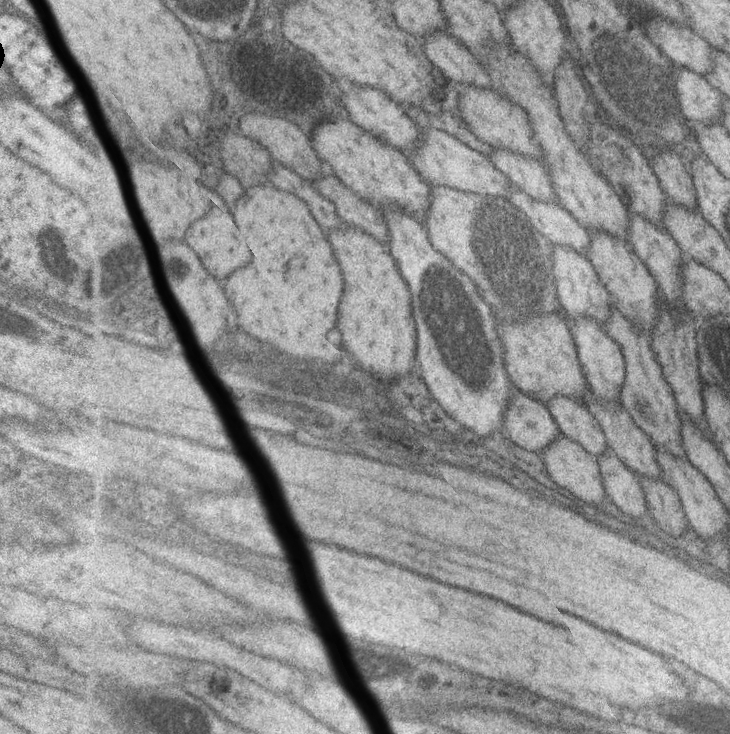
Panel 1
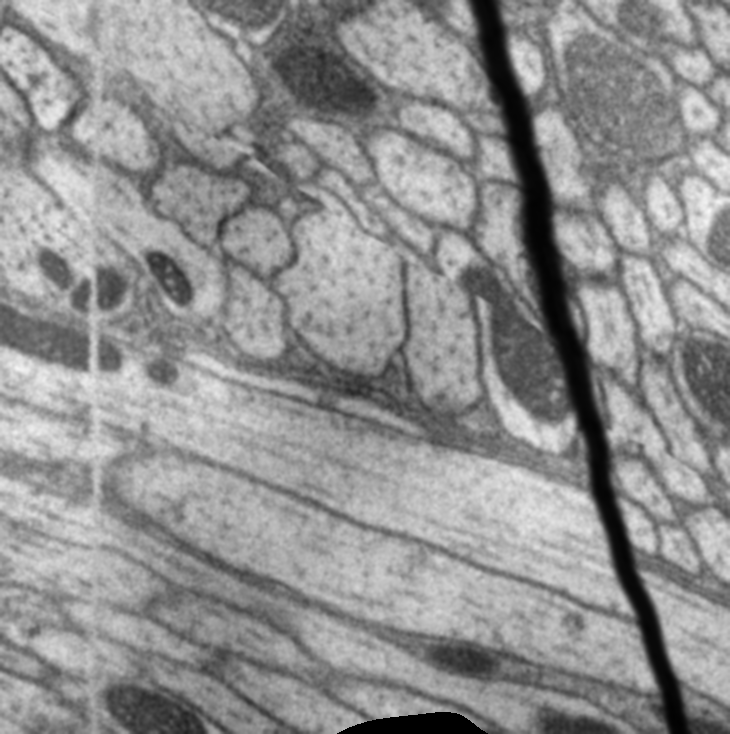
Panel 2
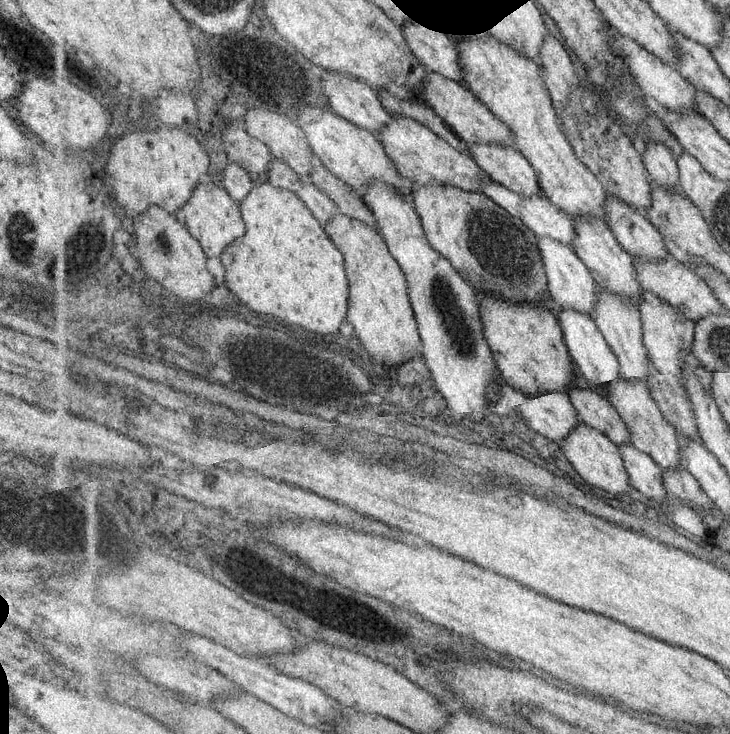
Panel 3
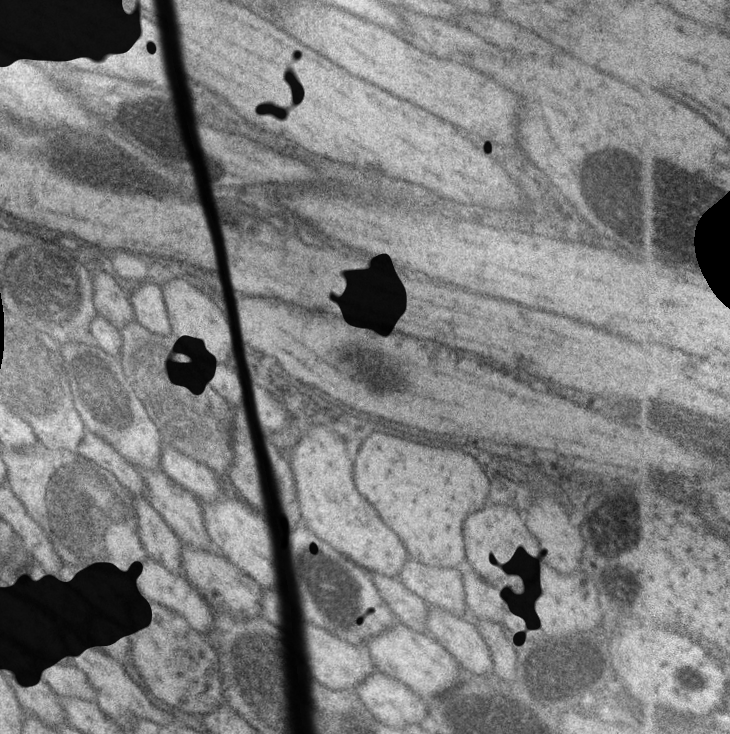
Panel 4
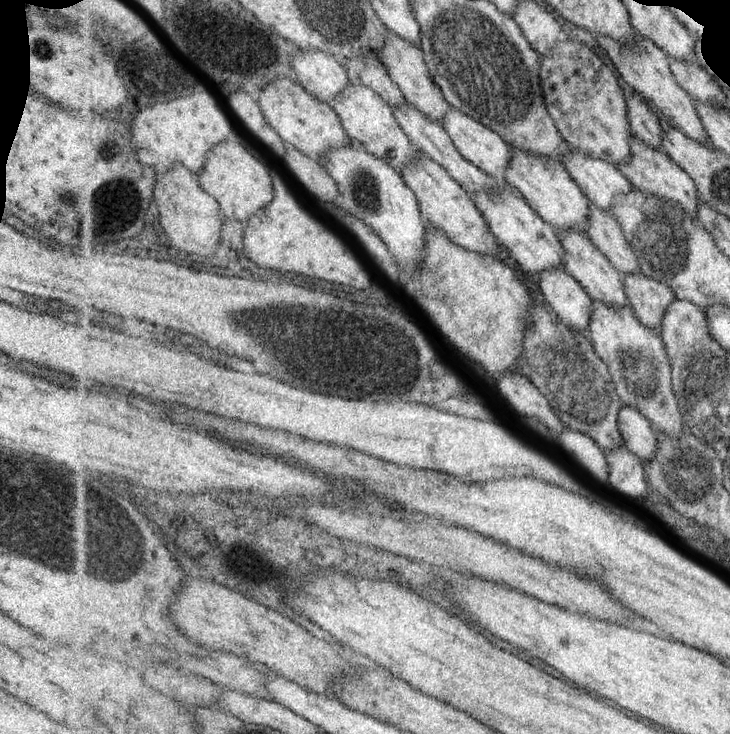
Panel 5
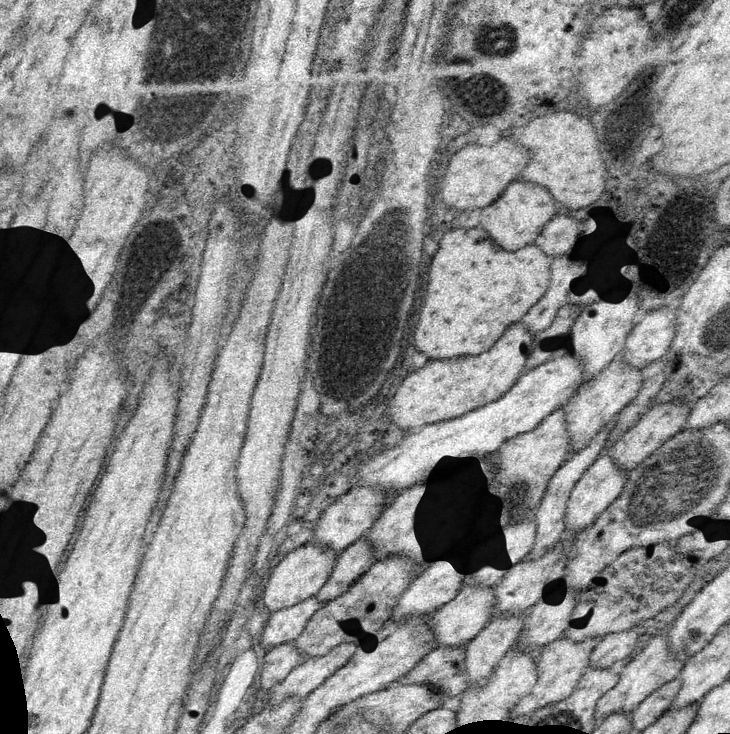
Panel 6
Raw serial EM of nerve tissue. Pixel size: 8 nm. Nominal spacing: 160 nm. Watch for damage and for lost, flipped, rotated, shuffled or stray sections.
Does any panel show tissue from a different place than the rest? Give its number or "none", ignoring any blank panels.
none

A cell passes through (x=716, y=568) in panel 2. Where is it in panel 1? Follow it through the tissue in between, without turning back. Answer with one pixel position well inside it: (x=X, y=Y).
(x=705, y=511)

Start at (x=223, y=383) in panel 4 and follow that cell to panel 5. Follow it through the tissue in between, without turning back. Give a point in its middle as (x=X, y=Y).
(x=526, y=399)

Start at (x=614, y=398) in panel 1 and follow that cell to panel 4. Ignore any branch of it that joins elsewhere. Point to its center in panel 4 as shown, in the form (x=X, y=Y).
(x=197, y=479)

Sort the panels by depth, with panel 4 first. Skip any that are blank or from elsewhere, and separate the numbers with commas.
4, 5, 6, 3, 1, 2

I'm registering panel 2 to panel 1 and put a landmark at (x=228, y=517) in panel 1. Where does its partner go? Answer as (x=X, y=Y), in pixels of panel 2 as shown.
(x=216, y=526)

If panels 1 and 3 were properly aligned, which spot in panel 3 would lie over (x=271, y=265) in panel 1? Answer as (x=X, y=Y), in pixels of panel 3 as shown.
(x=282, y=269)

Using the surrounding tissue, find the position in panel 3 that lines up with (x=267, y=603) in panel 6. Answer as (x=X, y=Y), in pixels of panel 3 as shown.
(x=610, y=477)

